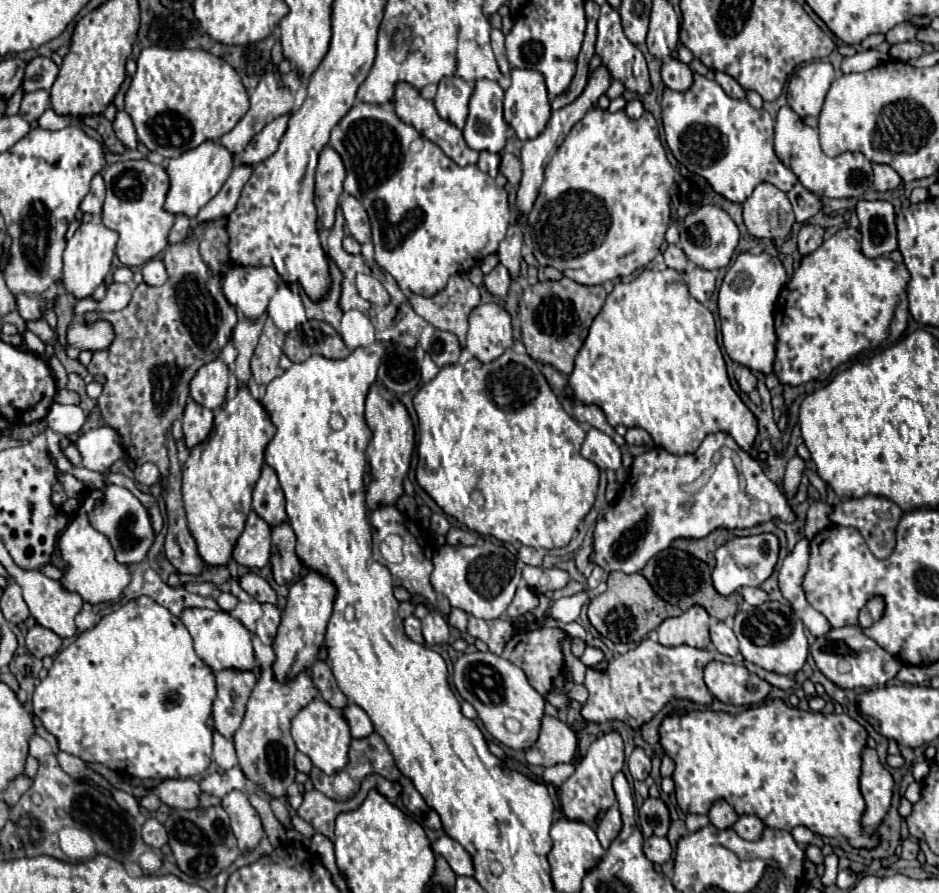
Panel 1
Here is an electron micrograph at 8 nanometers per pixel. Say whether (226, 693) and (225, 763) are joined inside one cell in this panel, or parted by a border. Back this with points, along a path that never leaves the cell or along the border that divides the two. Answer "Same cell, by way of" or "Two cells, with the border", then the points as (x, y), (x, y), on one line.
Two cells, with the border (216, 731), (219, 732), (219, 734), (222, 734), (225, 738), (227, 738), (227, 740), (232, 740)

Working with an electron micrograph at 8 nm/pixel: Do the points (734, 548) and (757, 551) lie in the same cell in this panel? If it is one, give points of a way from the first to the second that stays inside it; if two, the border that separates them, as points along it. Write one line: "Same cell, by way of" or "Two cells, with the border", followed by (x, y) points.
Same cell, by way of (746, 552)

